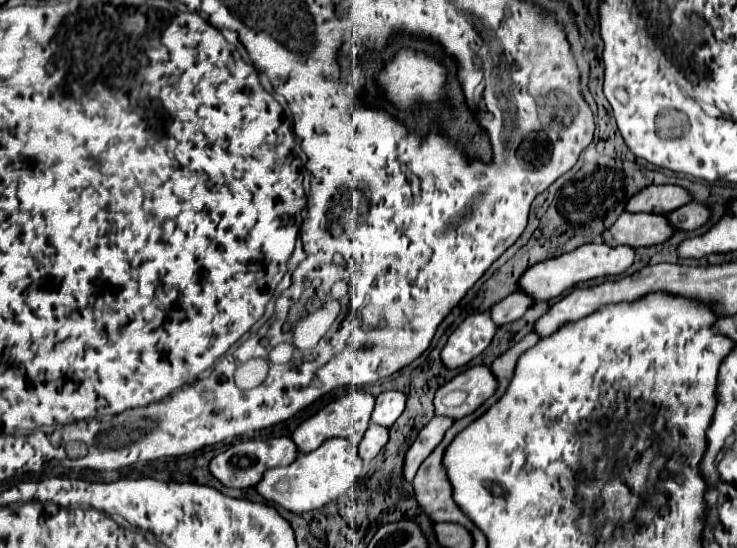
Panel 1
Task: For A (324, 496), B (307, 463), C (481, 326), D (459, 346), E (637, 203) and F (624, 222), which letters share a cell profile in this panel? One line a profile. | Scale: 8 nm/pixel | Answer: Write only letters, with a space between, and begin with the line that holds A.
A B
C D
E
F

